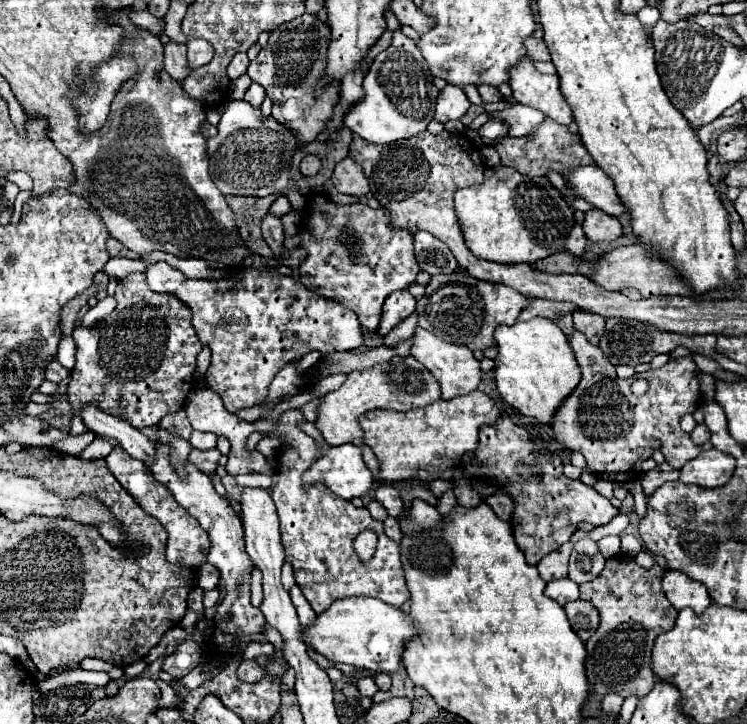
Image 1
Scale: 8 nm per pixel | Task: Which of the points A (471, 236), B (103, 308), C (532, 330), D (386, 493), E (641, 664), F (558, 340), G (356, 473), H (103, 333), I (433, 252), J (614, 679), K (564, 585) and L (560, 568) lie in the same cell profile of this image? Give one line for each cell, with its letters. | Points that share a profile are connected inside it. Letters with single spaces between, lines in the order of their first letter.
A
B
C F
D
E J
G
H
I
K
L

